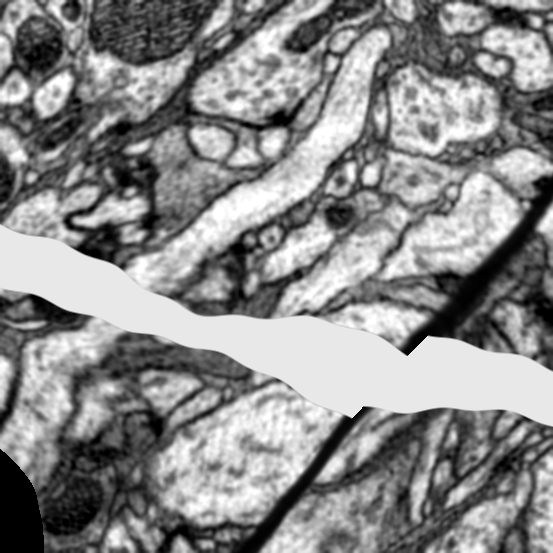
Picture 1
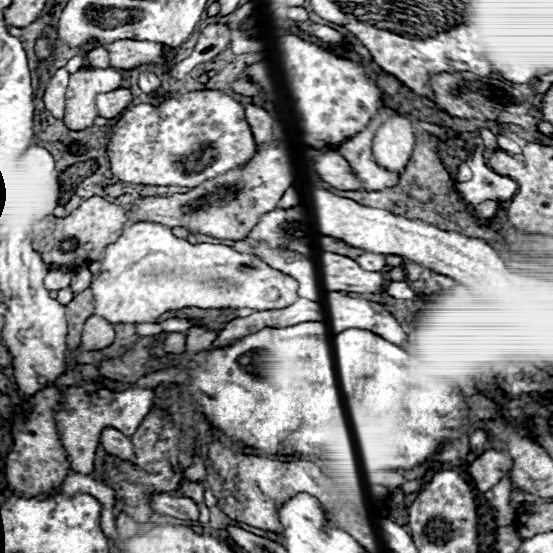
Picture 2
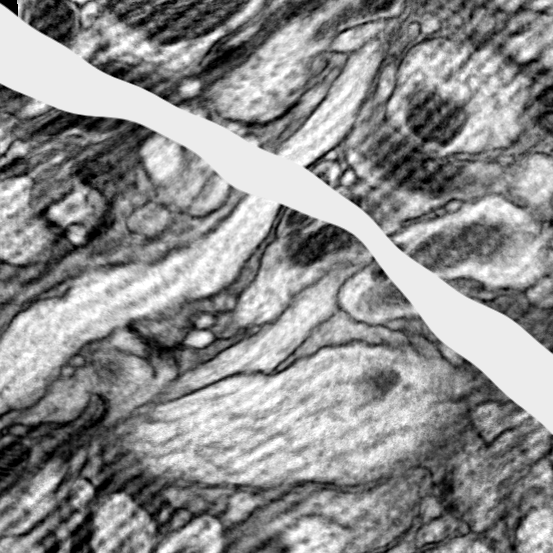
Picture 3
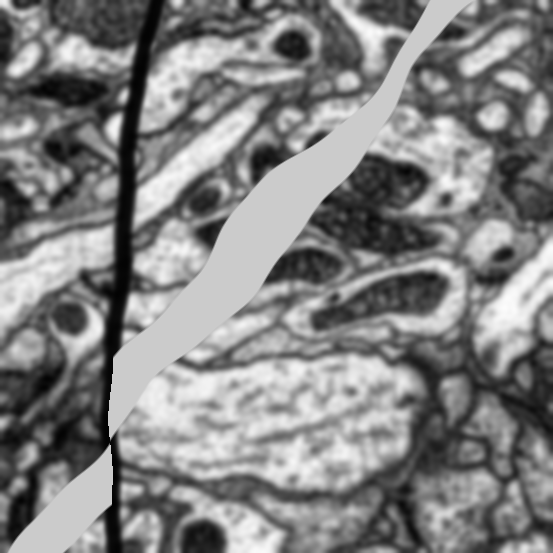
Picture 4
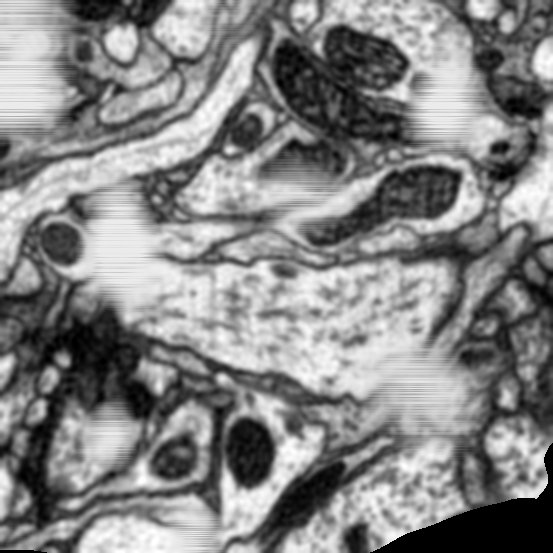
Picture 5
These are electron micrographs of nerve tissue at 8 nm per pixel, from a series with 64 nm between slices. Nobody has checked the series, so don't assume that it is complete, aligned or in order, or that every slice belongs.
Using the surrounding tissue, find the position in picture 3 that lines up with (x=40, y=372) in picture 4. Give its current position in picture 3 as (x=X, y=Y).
(x=82, y=420)

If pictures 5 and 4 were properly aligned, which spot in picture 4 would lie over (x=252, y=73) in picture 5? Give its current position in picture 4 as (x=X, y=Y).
(x=221, y=152)

